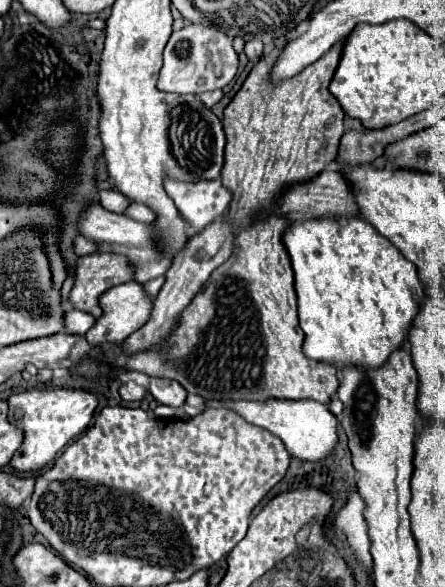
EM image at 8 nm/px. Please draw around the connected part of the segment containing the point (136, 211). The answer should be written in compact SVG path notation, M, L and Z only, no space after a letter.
M132 203L132 205L128 207L126 215L132 217L132 219L136 219L136 221L142 221L142 223L152 223L152 221L156 219L156 213L154 213L150 207L142 205L142 203Z

